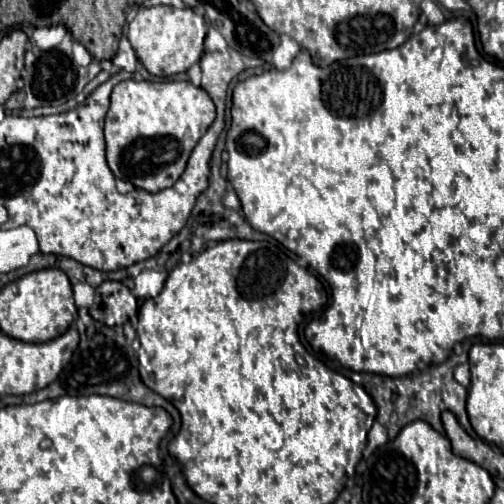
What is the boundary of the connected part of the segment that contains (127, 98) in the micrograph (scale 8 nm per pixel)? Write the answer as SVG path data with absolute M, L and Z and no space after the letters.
M120 81L112 91L104 125L106 161L112 175L148 193L172 187L214 117L216 107L210 95L190 81Z

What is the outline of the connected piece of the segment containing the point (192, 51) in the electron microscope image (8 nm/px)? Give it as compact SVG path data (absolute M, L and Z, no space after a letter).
M168 5L144 7L128 23L128 39L138 59L152 75L160 75L160 77L182 73L190 69L194 63L198 63L204 53L206 31L208 31L208 23L200 15L196 15L192 7L182 7L182 9Z

